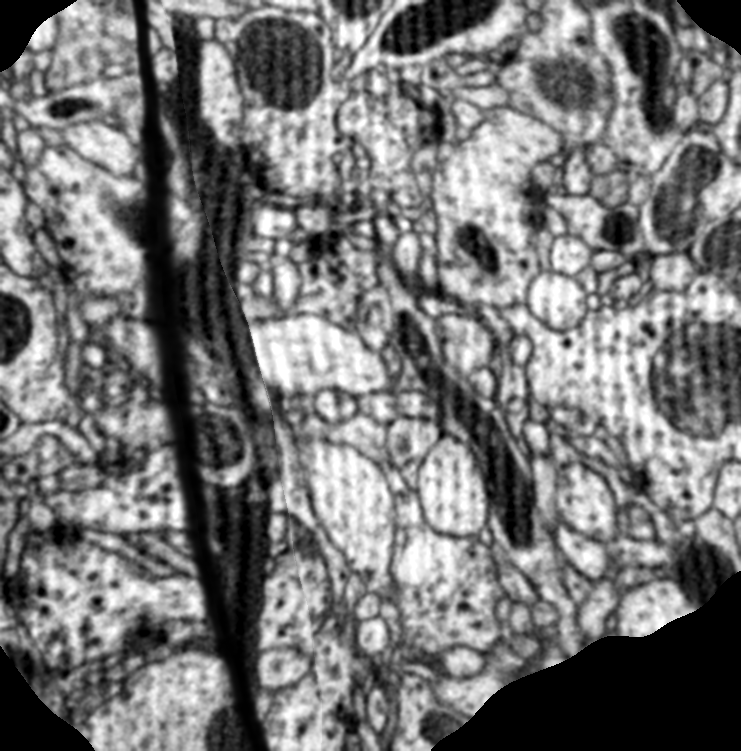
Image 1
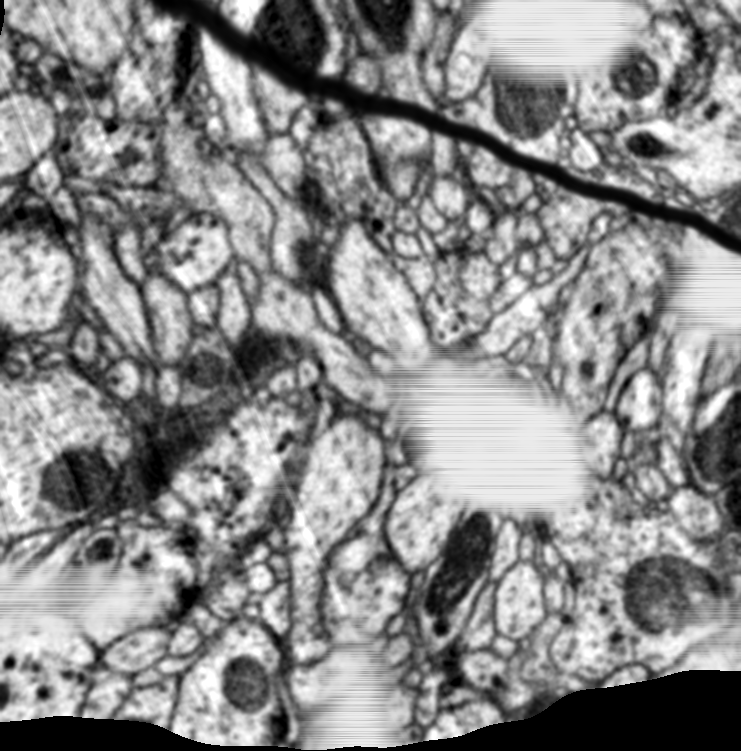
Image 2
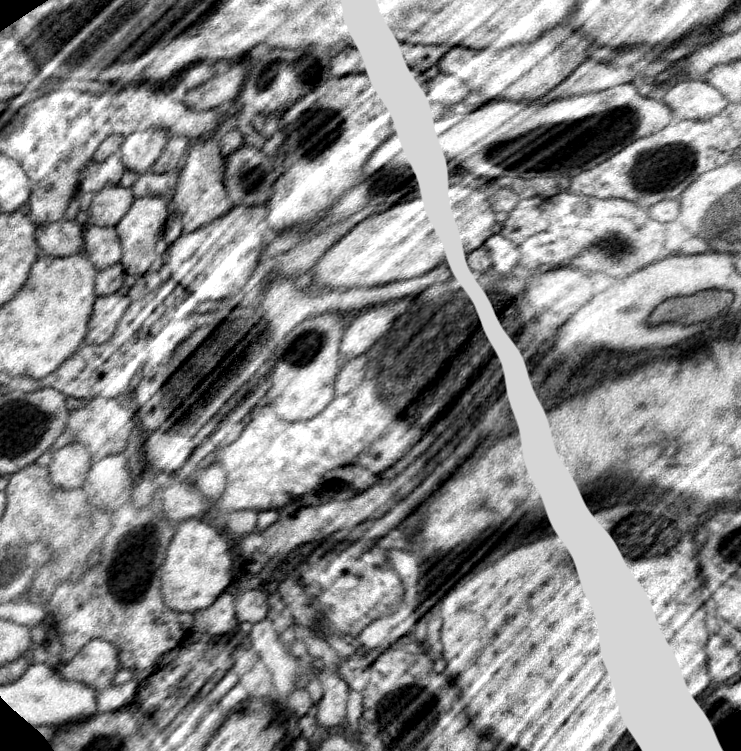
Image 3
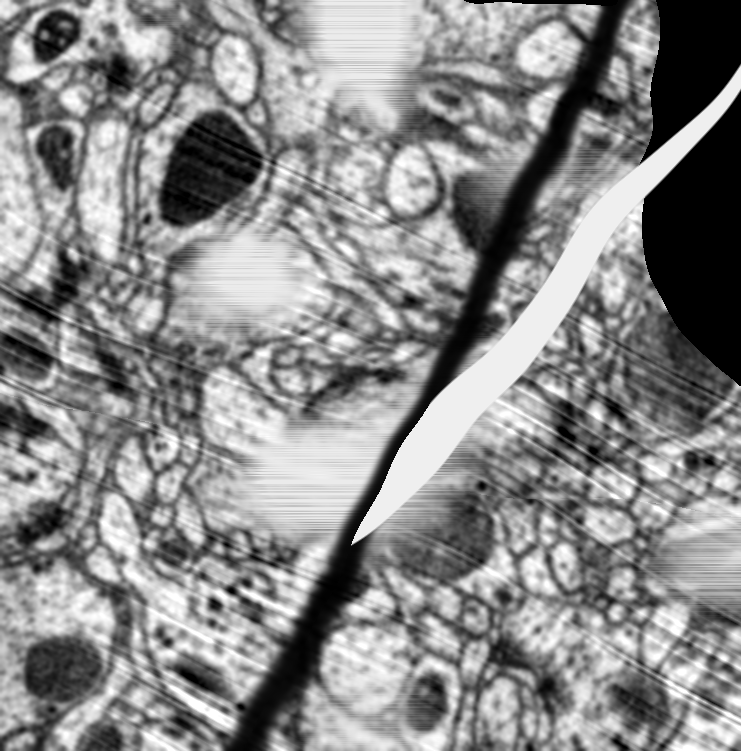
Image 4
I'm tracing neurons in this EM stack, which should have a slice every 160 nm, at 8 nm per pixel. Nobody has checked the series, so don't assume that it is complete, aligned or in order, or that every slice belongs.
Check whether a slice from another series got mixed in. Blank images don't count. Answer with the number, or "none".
3

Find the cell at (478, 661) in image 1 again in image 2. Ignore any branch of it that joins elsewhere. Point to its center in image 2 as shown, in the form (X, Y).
(337, 492)

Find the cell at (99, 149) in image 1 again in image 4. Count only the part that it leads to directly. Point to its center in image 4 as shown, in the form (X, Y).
(236, 70)

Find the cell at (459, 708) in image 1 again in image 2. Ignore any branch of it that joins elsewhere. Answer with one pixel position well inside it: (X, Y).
(311, 686)

